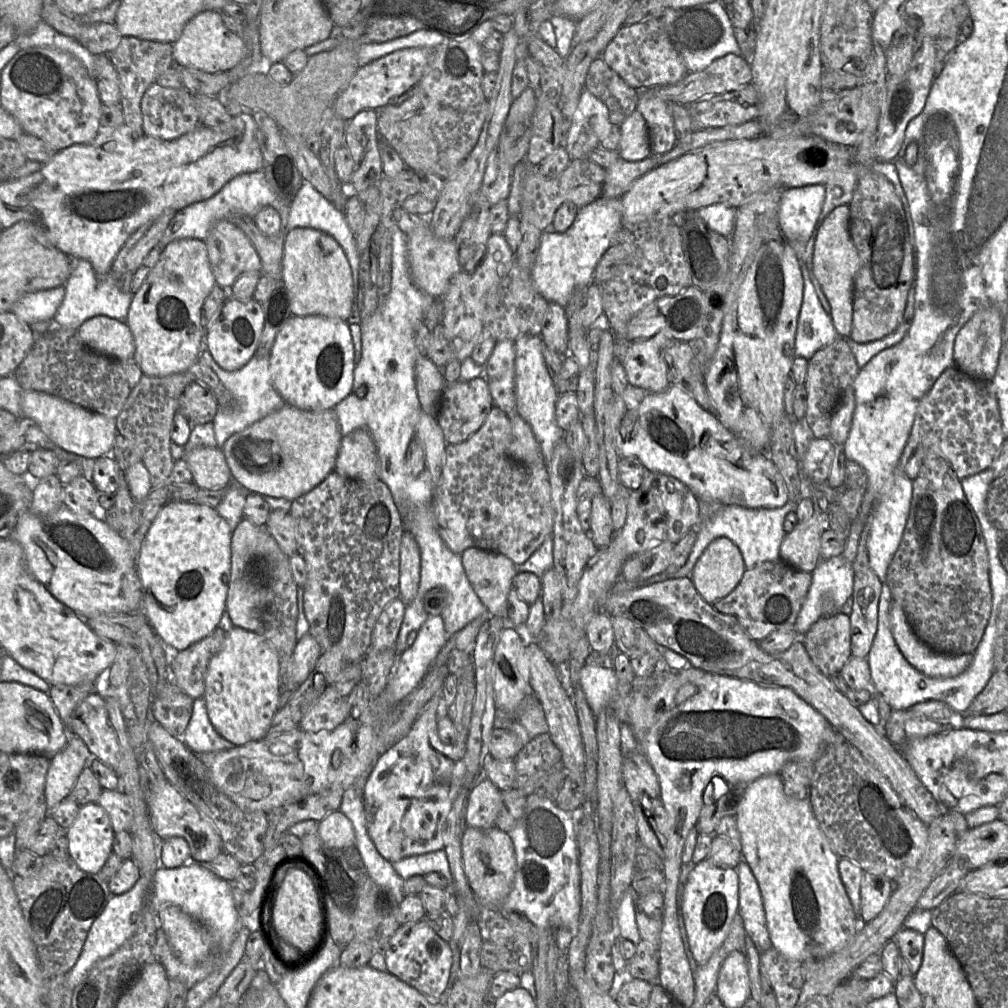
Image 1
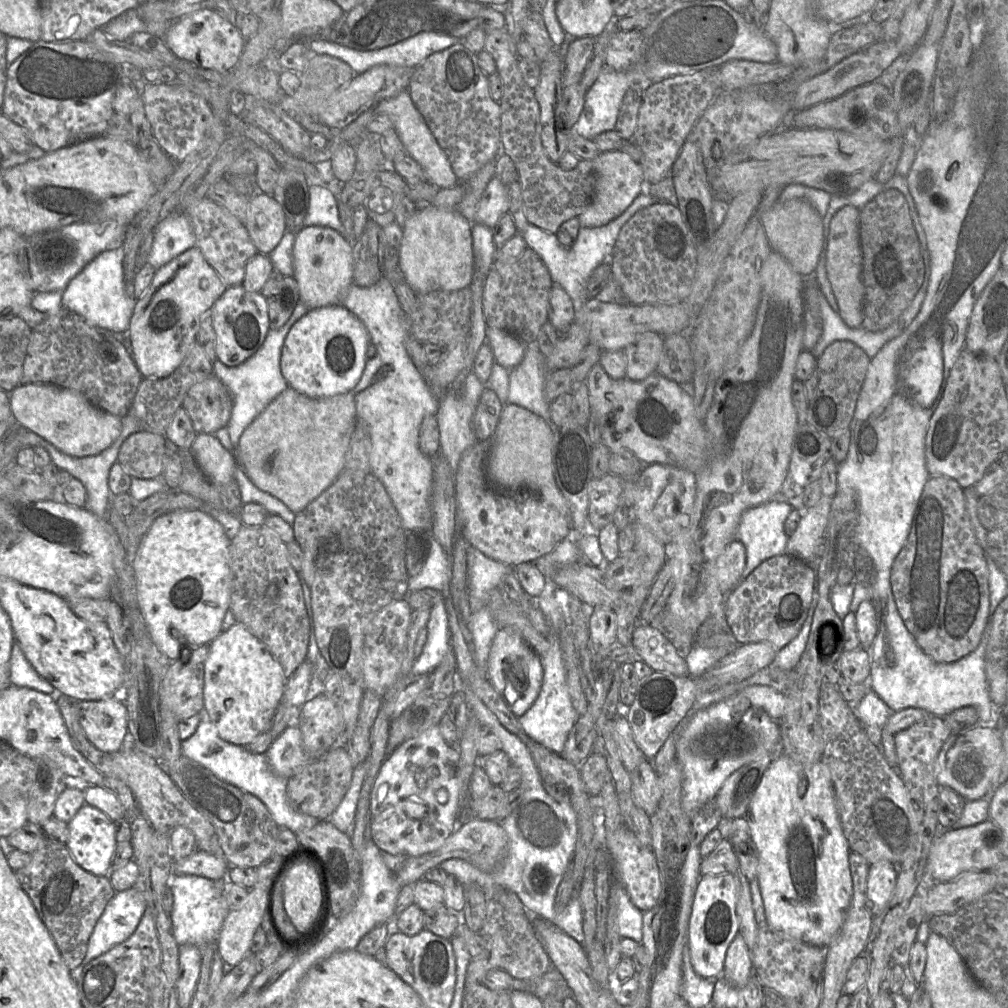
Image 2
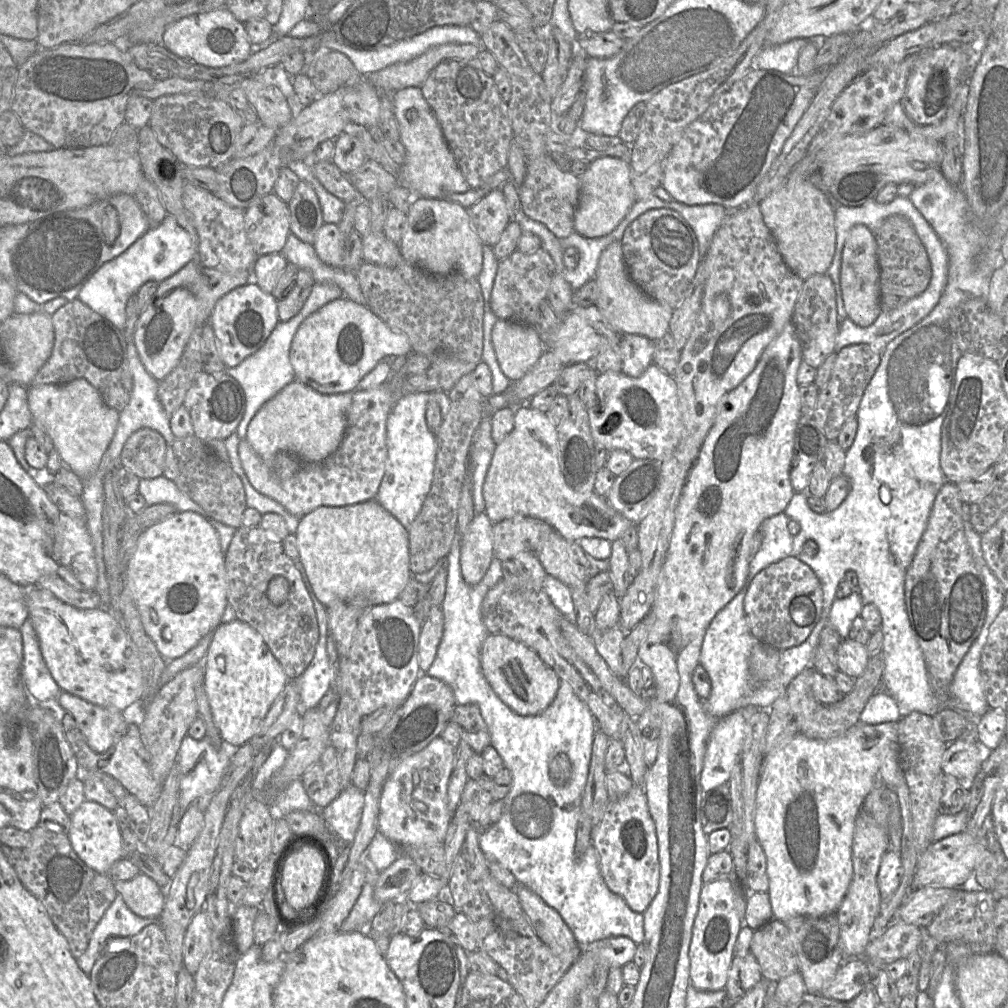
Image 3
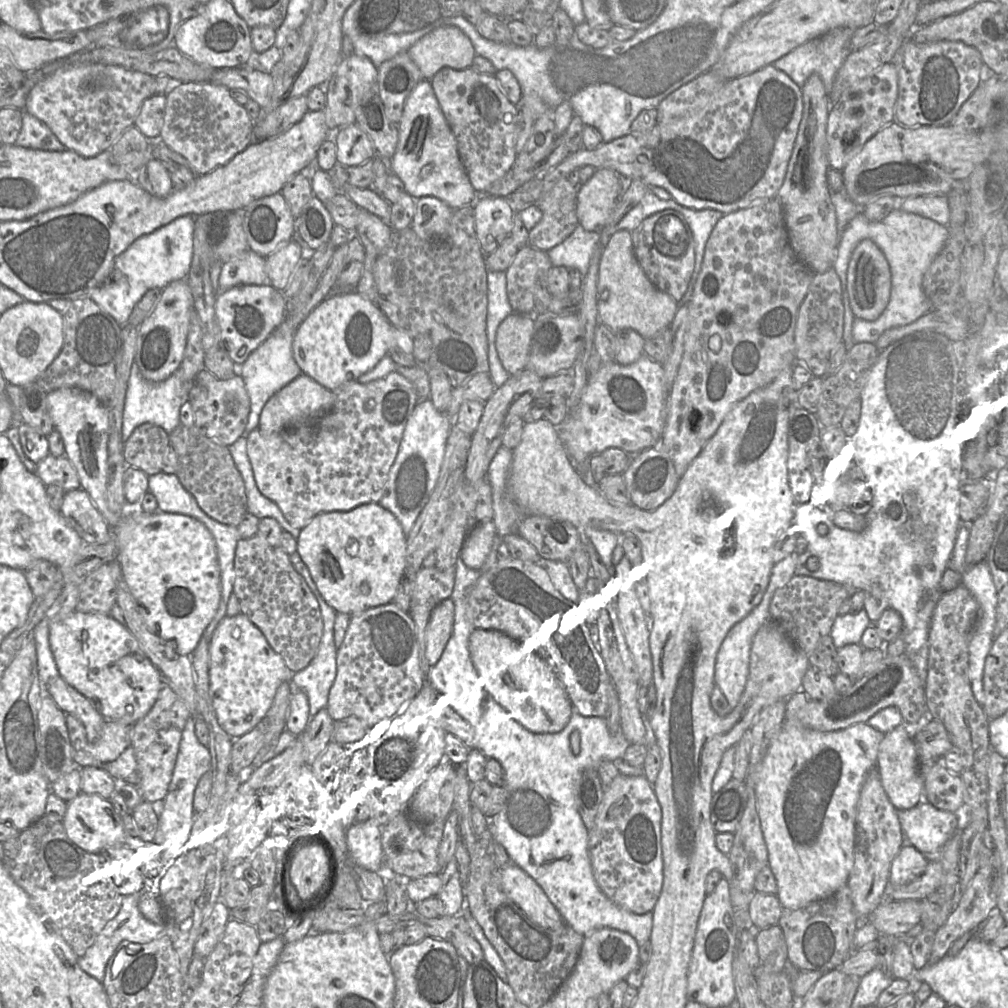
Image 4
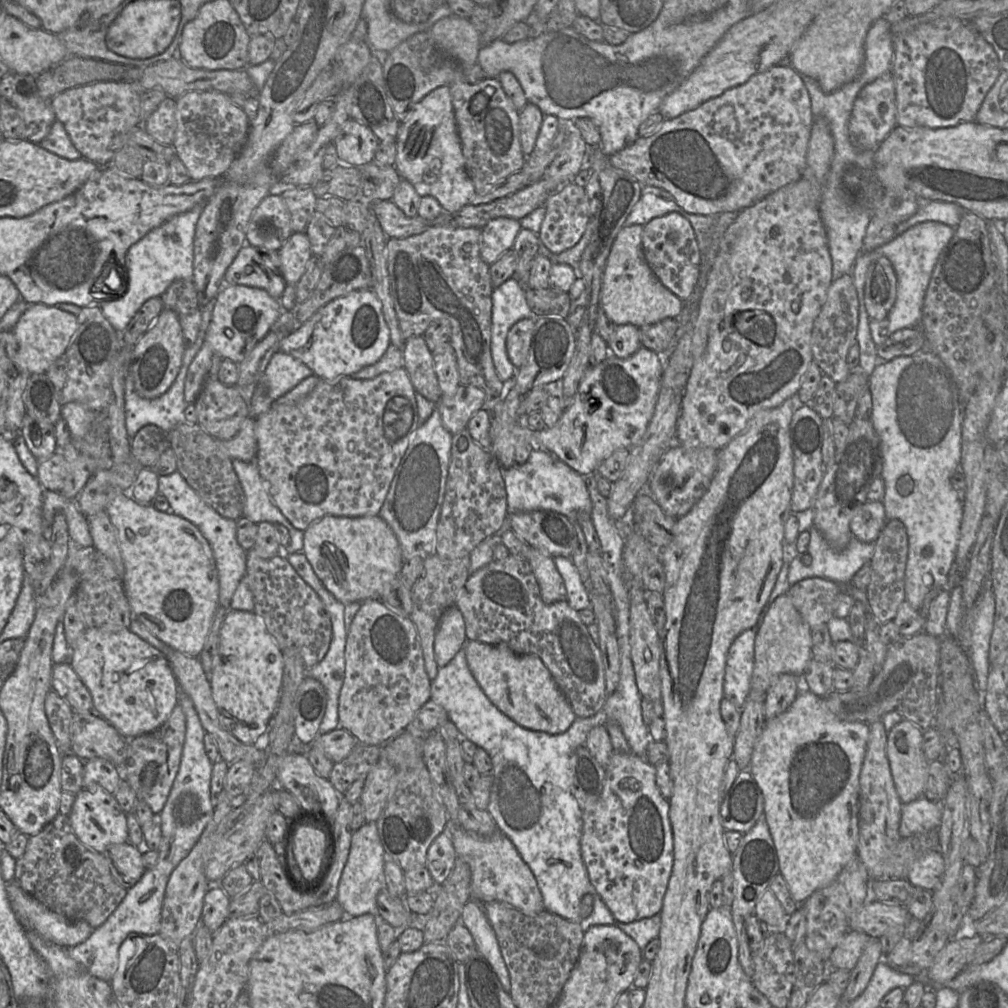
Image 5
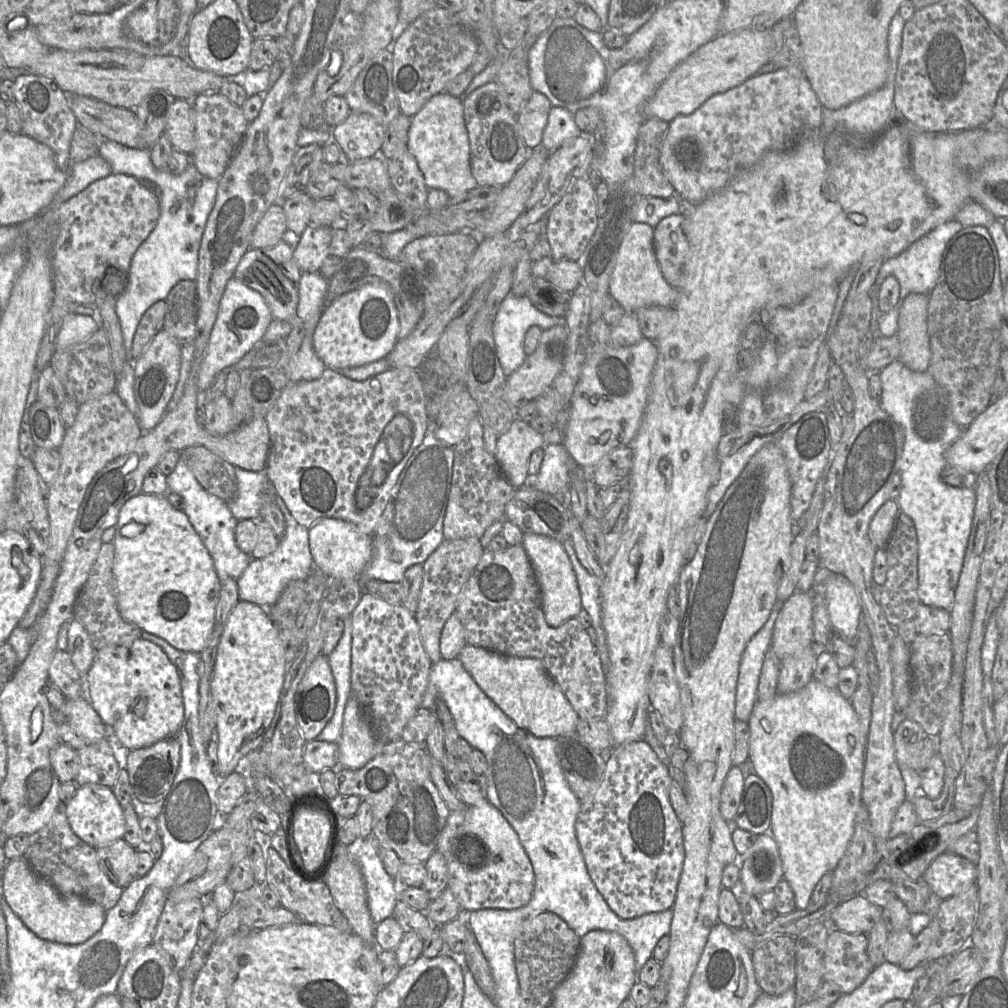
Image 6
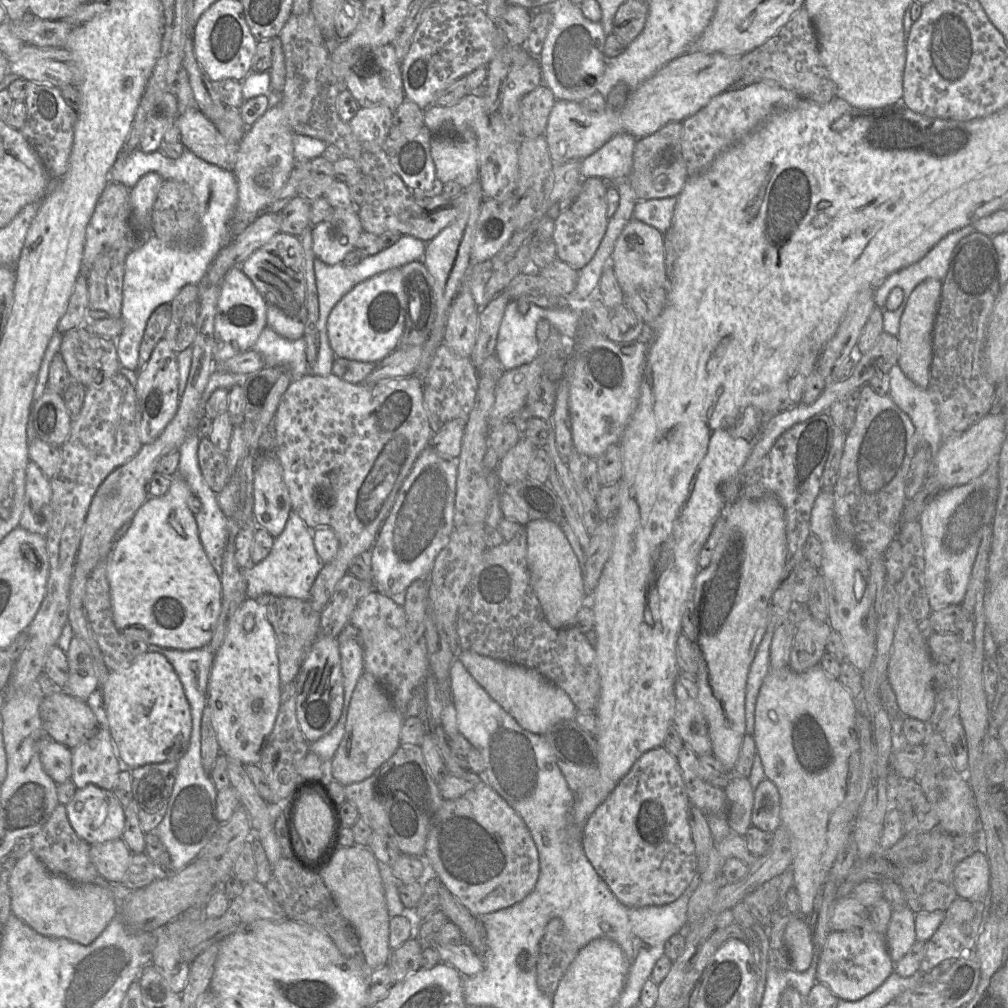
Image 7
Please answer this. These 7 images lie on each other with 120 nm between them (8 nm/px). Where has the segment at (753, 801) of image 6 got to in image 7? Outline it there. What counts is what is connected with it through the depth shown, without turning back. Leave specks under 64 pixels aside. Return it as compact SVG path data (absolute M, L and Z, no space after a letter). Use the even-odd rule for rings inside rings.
M764 779L754 789L752 826L772 833L781 825L780 794L776 785Z

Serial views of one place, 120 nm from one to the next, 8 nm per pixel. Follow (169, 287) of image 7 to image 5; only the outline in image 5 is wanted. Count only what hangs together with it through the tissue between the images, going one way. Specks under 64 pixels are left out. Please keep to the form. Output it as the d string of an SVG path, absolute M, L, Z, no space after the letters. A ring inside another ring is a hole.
M204 204L174 216L161 226L148 232L127 251L124 266L117 265L123 280L123 293L100 302L100 308L113 325L122 333L139 308L150 298L161 296L177 280L192 279L194 272L194 236Z

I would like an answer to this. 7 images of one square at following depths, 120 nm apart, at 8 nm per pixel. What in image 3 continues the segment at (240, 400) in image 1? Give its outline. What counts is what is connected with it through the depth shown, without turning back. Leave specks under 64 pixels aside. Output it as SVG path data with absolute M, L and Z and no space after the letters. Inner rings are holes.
M315 283L303 307L293 318L279 322L264 344L238 366L226 367L224 372L238 381L245 394L245 412L235 431L241 440L245 439L248 426L260 408L286 385L295 380L295 372L290 363L289 353L293 337L300 324L328 302L341 297L343 297L343 293L337 285Z

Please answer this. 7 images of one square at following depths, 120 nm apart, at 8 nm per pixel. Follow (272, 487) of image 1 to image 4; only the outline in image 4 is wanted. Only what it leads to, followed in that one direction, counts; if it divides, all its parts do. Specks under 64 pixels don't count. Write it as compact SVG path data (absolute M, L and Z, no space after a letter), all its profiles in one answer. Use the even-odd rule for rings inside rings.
M301 374L275 393L264 405L258 429L269 435L324 414L334 404L334 394L305 374Z

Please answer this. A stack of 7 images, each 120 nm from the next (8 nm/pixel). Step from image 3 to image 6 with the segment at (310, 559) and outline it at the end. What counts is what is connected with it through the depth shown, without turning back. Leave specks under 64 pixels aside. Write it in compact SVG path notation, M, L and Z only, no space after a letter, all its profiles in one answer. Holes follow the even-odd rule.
M321 518L308 529L308 535L314 564L330 579L358 578L372 558L373 535L364 534L350 522L337 518Z

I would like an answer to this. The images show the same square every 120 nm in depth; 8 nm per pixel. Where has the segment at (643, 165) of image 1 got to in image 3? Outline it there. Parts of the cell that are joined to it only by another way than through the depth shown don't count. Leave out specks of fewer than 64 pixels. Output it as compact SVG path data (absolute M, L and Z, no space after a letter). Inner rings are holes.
M604 156L589 163L581 177L581 196L575 211L574 229L587 238L597 238L611 233L635 203L629 161Z

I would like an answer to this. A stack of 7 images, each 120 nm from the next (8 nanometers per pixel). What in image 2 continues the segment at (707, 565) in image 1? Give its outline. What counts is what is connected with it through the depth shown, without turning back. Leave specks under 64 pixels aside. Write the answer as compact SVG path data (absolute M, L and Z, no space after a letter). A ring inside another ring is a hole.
M738 541L730 542L716 560L717 580L722 593L738 582L746 563L746 549Z

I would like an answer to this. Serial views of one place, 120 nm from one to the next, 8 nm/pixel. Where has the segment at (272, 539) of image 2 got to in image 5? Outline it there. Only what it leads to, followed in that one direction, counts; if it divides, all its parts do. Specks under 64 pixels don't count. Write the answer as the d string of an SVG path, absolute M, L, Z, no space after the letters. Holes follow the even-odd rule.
M254 549L247 551L245 577L253 593L254 610L281 651L296 647L304 665L311 668L326 655L332 639L332 623L317 593L290 565L284 553L261 557Z

